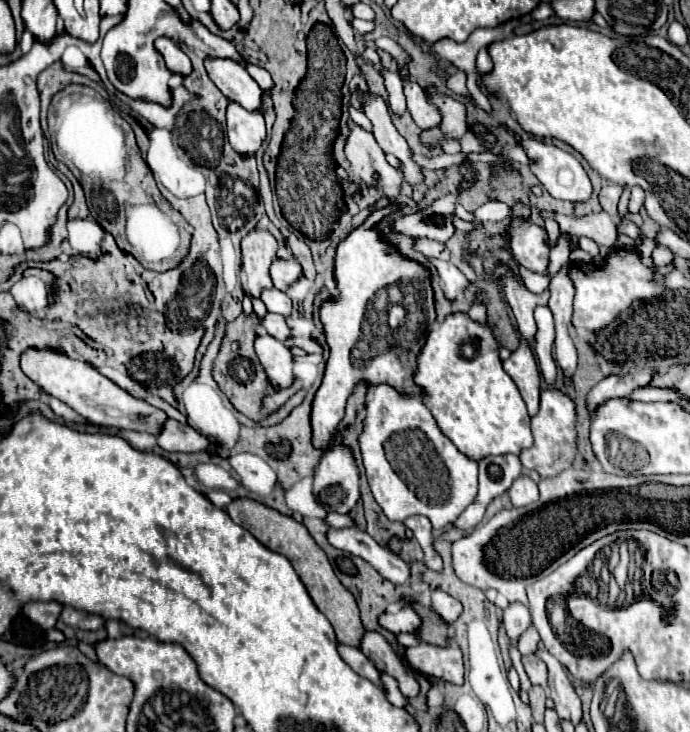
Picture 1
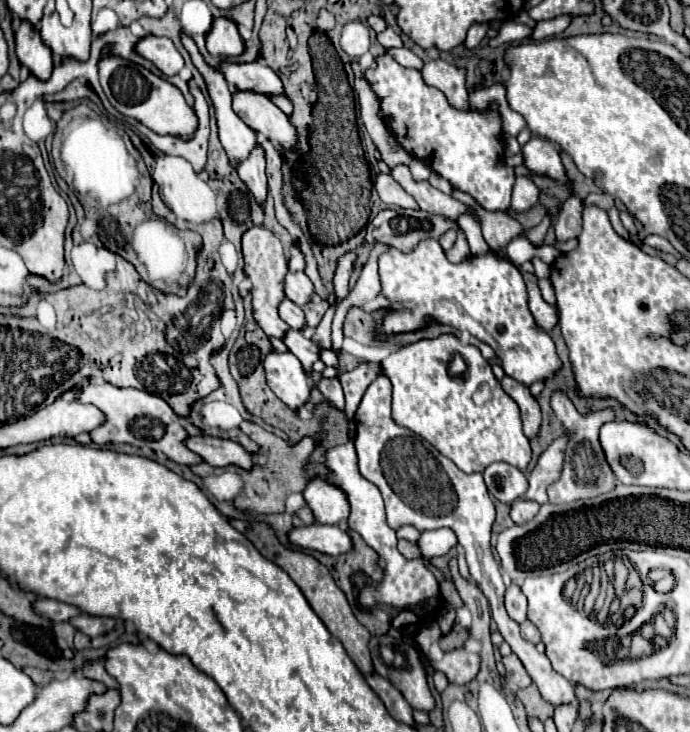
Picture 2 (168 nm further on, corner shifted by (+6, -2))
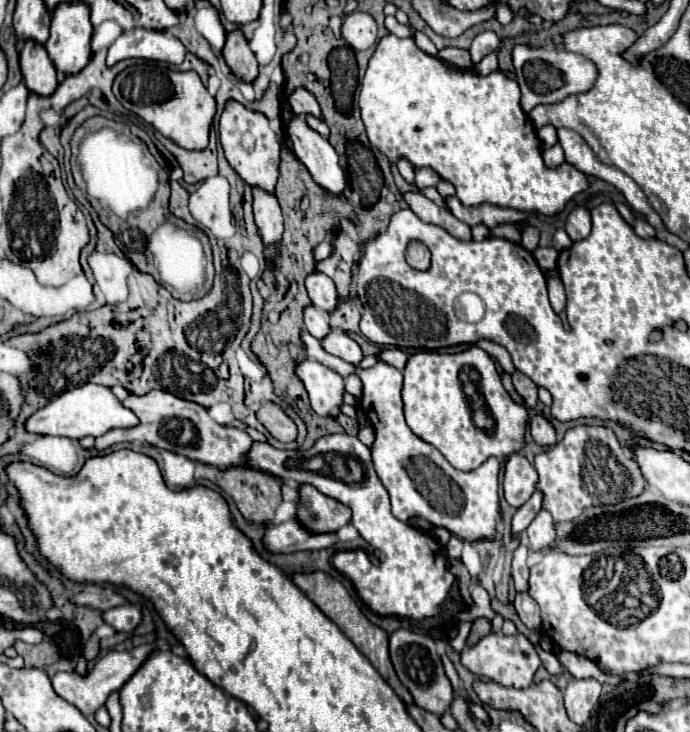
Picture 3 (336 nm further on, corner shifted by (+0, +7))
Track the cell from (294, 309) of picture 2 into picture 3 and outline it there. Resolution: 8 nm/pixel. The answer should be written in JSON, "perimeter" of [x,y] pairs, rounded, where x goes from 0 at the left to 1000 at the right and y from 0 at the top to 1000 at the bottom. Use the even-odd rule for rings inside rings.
{"perimeter":[[[442,421],[442,448],[448,451],[451,459],[457,459],[459,464],[468,462],[477,454],[477,443],[471,434],[471,426],[465,426],[462,421]]]}

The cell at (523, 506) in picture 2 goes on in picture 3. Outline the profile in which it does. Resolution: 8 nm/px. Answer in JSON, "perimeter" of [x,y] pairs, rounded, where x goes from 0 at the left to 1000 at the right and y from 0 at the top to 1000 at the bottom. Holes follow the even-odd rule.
{"perimeter":[[[784,694],[778,699],[778,705],[772,708],[772,713],[764,721],[764,738],[772,754],[781,754],[784,749],[796,746],[804,735],[801,727],[801,708],[796,705],[796,699],[790,699],[790,694]]]}

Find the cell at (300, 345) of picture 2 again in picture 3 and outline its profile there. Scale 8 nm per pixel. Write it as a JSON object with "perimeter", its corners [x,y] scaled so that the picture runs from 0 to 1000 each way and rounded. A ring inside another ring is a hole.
{"perimeter":[[[480,448],[477,459],[468,459],[462,467],[465,467],[465,475],[468,475],[471,481],[477,481],[477,484],[500,492],[500,495],[517,497],[517,495],[523,495],[523,489],[526,489],[520,470],[517,470],[512,462],[506,462],[506,459],[503,459],[497,451],[491,451],[491,448]]]}

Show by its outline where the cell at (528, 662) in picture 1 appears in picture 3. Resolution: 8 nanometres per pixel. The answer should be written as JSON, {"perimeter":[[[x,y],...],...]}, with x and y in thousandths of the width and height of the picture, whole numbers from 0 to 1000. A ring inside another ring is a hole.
{"perimeter":[[[712,863],[703,872],[697,872],[688,883],[674,885],[668,891],[668,907],[697,926],[709,926],[726,937],[755,943],[755,940],[767,940],[767,934],[772,932],[775,915],[784,910],[784,902],[781,902],[778,891],[772,888],[770,877],[758,866],[732,869],[732,866]]]}

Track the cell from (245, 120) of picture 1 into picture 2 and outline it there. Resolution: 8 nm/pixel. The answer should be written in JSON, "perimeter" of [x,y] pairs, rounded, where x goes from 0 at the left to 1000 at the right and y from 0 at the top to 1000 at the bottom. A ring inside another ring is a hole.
{"perimeter":[[[378,198],[375,204],[370,204],[370,209],[364,209],[358,220],[352,220],[352,225],[346,225],[343,236],[349,247],[358,253],[358,258],[364,261],[364,266],[370,269],[372,280],[381,283],[387,275],[387,242],[384,242],[384,217],[381,217]]]}

